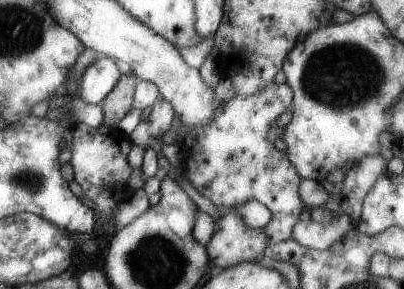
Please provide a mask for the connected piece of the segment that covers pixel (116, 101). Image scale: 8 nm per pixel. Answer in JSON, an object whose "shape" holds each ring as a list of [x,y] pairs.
{"shape":[[[122,74],[115,88],[101,101],[103,103],[103,123],[117,127],[118,122],[134,107],[135,89],[139,79],[132,74]]]}

